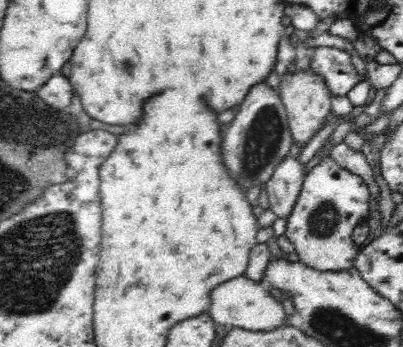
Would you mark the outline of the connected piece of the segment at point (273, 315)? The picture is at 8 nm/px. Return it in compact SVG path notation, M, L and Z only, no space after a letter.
M246 274L214 286L209 291L209 298L211 300L207 313L216 325L229 324L229 326L258 331L263 328L273 328L273 326L285 322L285 314L283 314L281 304L270 295L264 285Z

